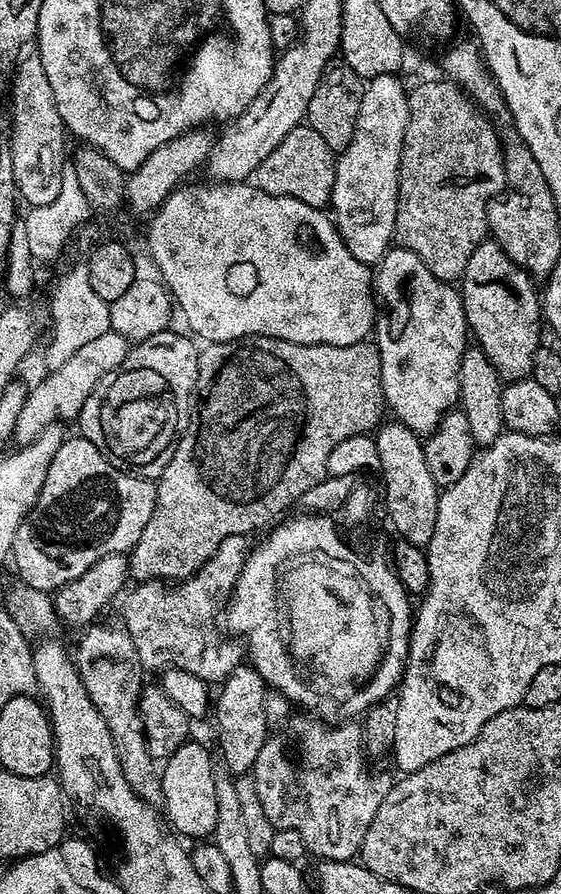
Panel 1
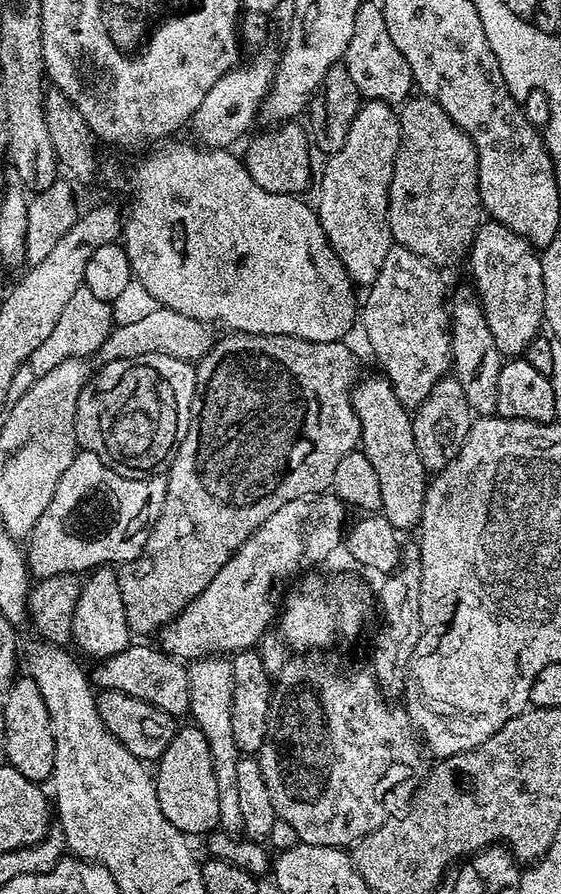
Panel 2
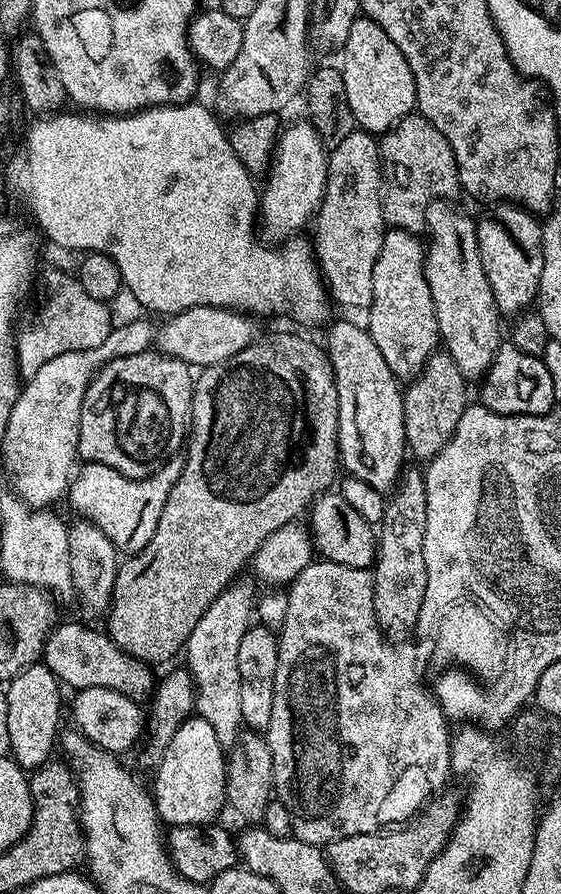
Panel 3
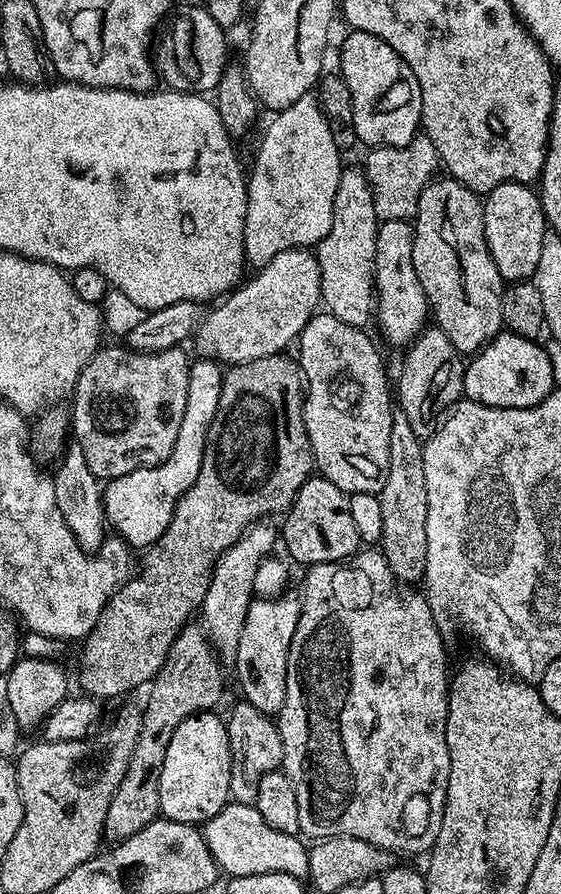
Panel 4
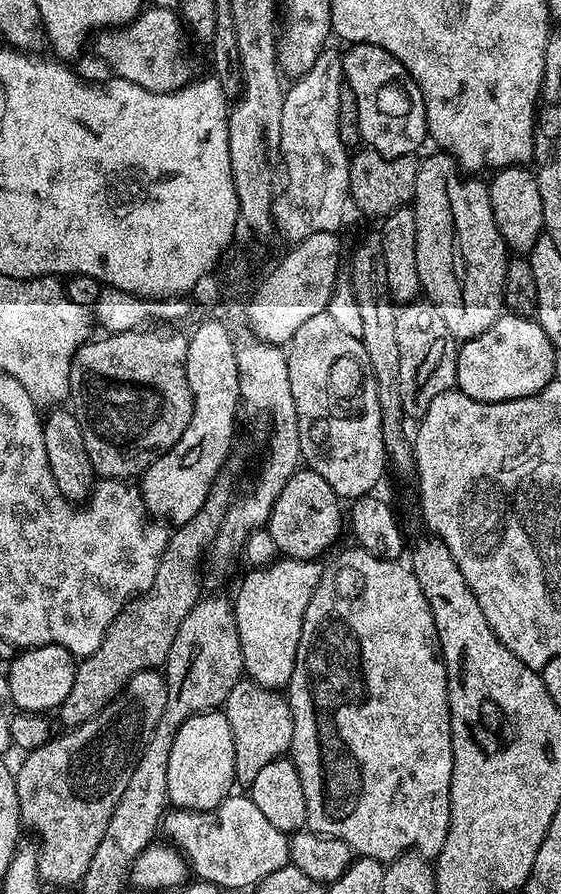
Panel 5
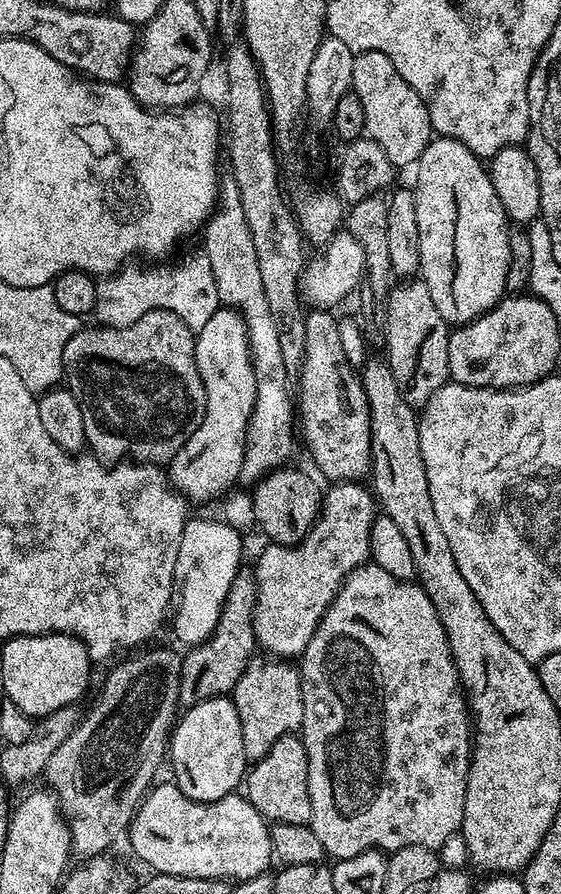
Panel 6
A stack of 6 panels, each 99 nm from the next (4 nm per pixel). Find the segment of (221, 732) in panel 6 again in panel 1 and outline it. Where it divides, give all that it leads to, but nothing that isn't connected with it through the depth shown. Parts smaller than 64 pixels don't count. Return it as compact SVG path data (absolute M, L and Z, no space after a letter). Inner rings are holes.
M185 742L182 746L178 746L178 750L174 750L172 757L163 761L160 774L164 795L162 812L167 823L181 837L208 838L214 830L214 822L218 822L218 798L214 798L216 772L214 767L212 768L211 754L202 745L192 743Z

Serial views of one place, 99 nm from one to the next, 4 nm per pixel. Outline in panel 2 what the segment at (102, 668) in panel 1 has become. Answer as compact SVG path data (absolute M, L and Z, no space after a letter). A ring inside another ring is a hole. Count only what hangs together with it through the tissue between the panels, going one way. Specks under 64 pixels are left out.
M101 566L83 577L78 602L72 611L71 643L77 644L86 655L96 656L95 658L113 656L128 648L130 629L126 622L126 610L122 606L122 594L115 567Z

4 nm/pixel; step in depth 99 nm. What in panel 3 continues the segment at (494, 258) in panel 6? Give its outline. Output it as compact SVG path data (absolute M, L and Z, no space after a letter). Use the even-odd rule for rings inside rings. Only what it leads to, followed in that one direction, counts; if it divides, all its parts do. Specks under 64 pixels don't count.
M434 200L426 210L424 222L424 273L430 286L430 298L434 298L434 314L438 314L438 330L443 347L448 356L454 358L454 366L462 370L465 382L483 381L502 343L502 317L494 302L490 282L486 282L486 270L482 270L476 220L468 217L462 209L455 208L448 200Z

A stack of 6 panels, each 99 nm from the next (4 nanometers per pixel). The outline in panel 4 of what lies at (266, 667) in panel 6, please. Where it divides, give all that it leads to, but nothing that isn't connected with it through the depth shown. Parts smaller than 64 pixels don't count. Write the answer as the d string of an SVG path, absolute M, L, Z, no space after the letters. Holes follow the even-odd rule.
M239 702L226 716L228 741L230 742L230 797L238 804L255 805L258 798L258 785L266 774L277 771L283 765L282 734L279 723L273 717L262 714L247 702Z

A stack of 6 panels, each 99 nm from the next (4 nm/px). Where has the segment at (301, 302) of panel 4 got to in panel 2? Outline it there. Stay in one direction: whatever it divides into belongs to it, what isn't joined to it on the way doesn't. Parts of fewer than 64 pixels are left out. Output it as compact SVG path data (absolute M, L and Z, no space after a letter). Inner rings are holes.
M156 307L154 314L141 318L139 322L116 324L106 338L102 349L105 361L129 360L142 354L170 354L170 358L198 362L213 346L209 325L201 320L186 318L186 314L178 314L169 308Z

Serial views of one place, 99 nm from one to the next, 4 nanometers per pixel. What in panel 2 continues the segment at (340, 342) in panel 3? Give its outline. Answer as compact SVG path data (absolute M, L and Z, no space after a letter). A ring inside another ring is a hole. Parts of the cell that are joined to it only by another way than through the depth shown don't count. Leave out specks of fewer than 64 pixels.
M380 374L368 376L352 389L354 414L360 423L359 447L370 458L374 474L378 474L378 486L382 486L382 515L397 530L415 529L422 518L424 499L430 483L429 473L424 471L422 458L418 458L418 446L414 446L414 430L409 409L398 402L398 394L390 382Z

